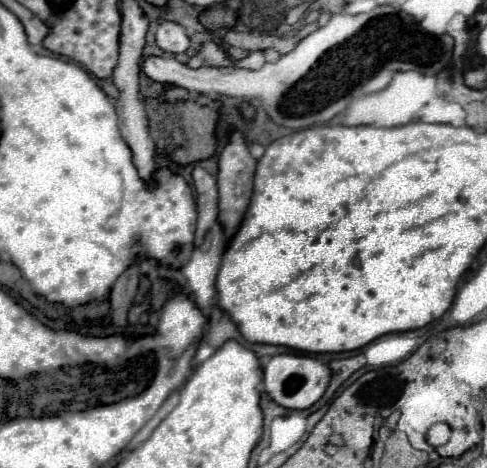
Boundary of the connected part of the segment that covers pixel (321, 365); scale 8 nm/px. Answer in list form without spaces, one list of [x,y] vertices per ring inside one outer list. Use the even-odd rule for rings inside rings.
[[[277,354],[265,366],[265,392],[267,396],[283,408],[307,410],[311,408],[327,390],[331,380],[331,370],[325,362],[301,354]]]

